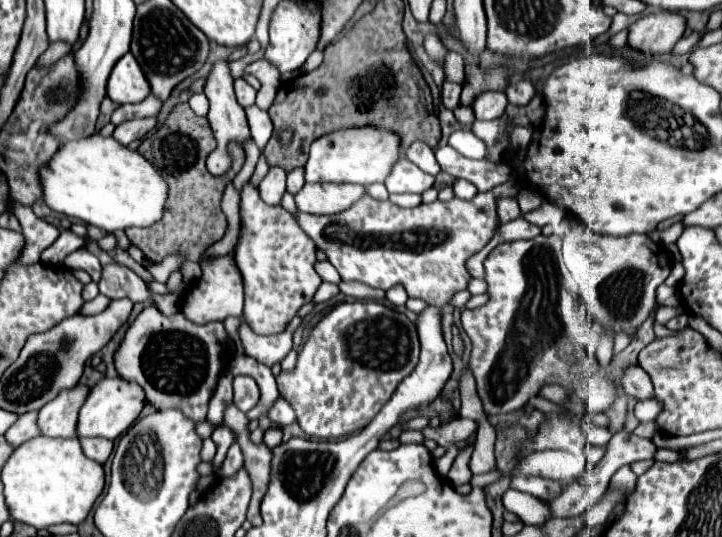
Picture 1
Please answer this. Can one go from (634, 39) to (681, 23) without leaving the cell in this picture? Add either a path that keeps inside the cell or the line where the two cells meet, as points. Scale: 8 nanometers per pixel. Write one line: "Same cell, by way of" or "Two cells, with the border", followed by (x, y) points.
Same cell, by way of (647, 24)

